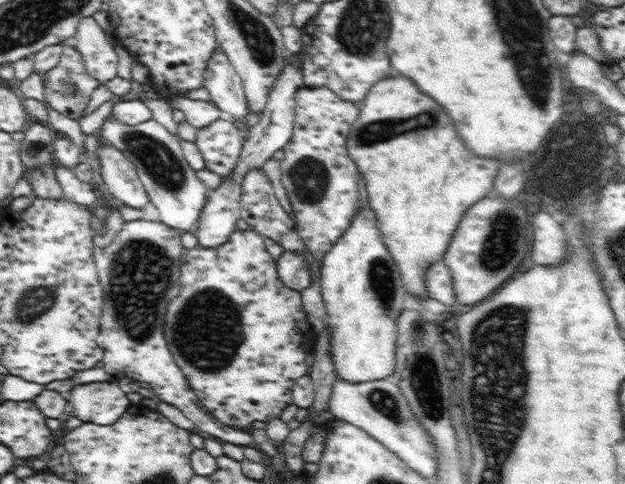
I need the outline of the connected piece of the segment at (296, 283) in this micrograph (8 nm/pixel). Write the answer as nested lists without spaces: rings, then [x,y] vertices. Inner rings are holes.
[[[285,251],[277,259],[277,273],[287,287],[299,292],[311,285],[308,264],[303,260],[303,256],[297,252]]]

